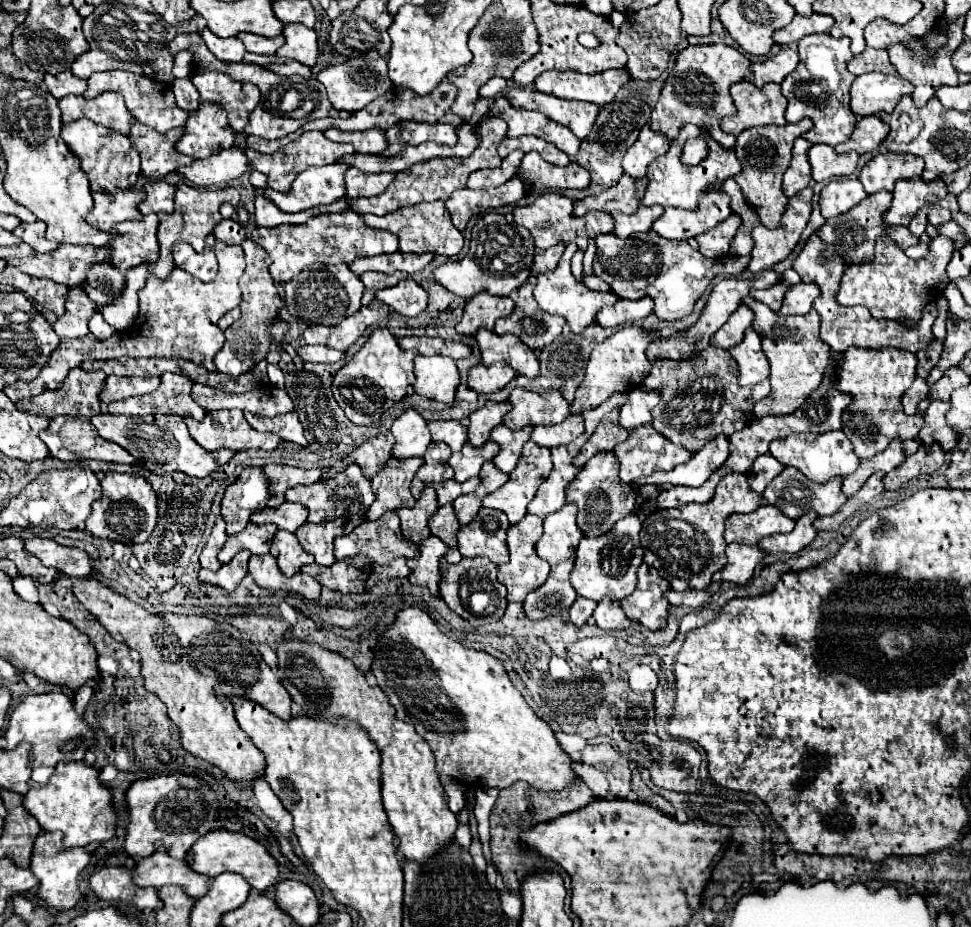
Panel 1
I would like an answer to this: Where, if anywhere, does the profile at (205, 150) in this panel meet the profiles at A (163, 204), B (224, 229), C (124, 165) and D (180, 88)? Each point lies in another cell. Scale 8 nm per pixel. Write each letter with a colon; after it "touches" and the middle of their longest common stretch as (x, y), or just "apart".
A: apart
B: apart
C: apart
D: touches (194, 110)

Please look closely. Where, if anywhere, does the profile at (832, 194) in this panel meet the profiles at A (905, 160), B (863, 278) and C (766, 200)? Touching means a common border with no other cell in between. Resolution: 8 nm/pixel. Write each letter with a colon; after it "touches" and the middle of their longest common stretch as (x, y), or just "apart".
A: touches (862, 185)
B: apart
C: apart

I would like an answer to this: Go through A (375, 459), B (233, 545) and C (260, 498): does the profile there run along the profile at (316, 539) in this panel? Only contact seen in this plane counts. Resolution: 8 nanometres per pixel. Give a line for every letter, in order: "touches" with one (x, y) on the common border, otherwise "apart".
A: apart
B: apart
C: apart

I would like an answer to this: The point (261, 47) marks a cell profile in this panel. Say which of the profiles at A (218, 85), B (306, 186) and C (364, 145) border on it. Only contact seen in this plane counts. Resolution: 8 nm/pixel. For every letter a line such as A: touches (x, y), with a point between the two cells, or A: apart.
A: apart
B: apart
C: apart

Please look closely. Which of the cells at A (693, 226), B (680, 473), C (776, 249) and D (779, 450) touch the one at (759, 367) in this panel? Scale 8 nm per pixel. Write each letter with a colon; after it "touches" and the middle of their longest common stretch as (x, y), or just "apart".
A: apart
B: apart
C: apart
D: apart

